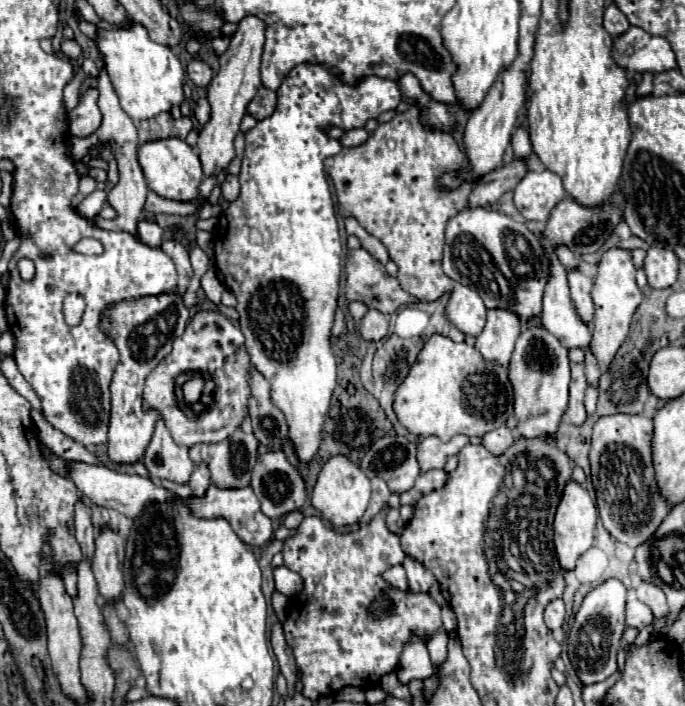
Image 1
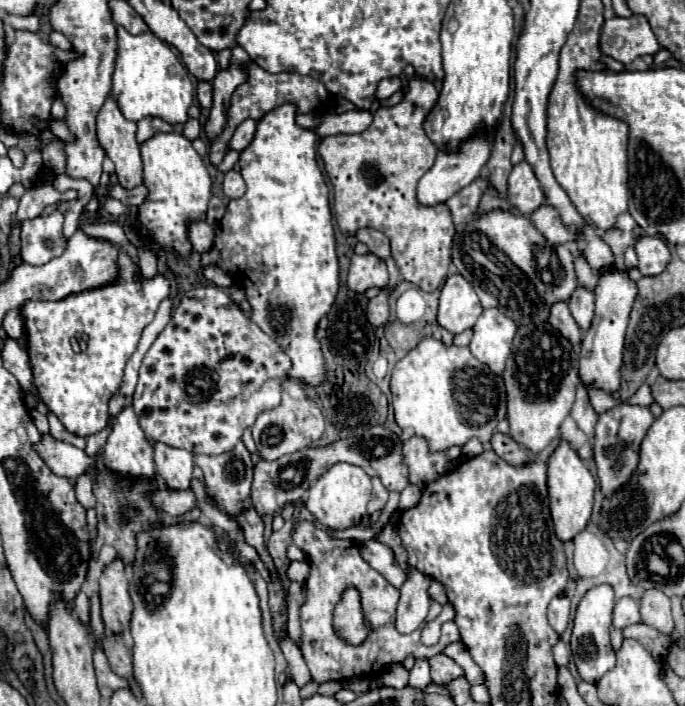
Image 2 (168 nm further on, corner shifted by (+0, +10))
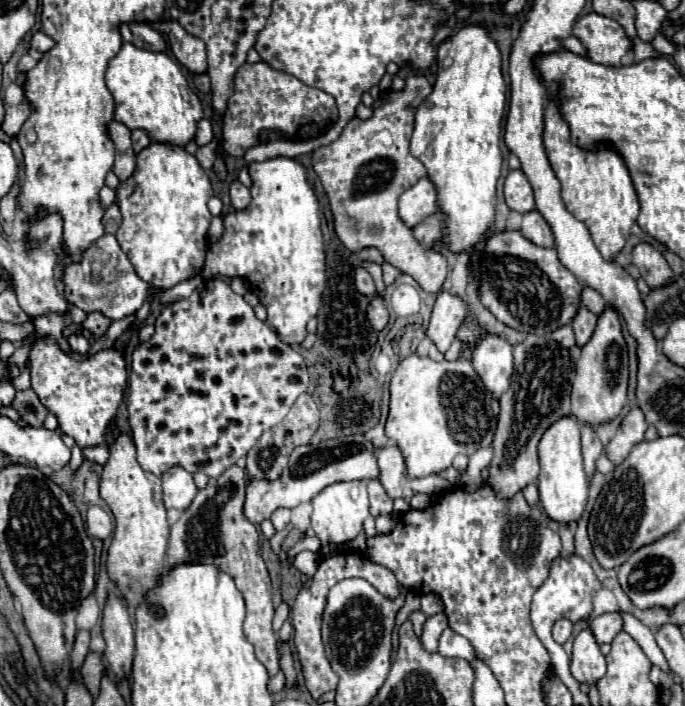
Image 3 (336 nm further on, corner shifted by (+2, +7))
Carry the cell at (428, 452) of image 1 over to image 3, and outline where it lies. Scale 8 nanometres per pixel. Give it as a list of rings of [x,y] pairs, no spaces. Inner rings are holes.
[[[388,444],[378,452],[378,464],[382,468],[380,482],[390,498],[410,500],[418,492],[438,494],[452,486],[448,480],[444,480],[438,474],[430,474],[424,478],[408,478],[404,454],[396,444]]]

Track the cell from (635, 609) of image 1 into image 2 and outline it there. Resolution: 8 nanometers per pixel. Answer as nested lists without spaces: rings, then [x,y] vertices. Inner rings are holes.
[[[624,597],[616,601],[612,611],[612,629],[626,629],[632,623],[640,621],[640,609],[638,603],[630,597]]]

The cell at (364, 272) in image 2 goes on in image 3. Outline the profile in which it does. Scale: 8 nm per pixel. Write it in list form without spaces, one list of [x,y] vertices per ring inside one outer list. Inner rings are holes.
[[[356,268],[354,270],[354,284],[356,284],[356,290],[368,298],[376,296],[376,284],[372,280],[372,276],[364,270],[364,268]]]

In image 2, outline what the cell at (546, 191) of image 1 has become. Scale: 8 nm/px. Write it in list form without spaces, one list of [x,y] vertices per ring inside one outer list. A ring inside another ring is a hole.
[[[522,161],[514,165],[510,177],[508,177],[508,201],[524,215],[530,217],[542,203],[544,203],[544,191],[532,171],[532,167]]]

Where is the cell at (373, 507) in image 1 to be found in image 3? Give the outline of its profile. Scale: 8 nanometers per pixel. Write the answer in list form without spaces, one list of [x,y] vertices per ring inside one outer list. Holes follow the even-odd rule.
[[[378,480],[368,482],[368,494],[370,494],[370,514],[392,514],[392,498],[386,494],[382,484]]]

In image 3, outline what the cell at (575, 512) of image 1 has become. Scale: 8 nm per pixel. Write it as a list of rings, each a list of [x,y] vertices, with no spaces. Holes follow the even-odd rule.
[[[574,418],[558,420],[558,424],[552,424],[540,444],[540,476],[538,476],[538,488],[540,488],[540,504],[544,512],[560,524],[578,522],[586,502],[588,502],[588,476],[582,466],[582,454],[580,454],[580,430],[578,422]]]

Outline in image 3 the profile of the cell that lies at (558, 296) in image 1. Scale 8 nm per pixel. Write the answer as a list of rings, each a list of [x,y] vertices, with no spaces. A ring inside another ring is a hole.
[[[566,324],[566,326],[560,326],[552,332],[552,338],[558,340],[562,346],[570,348],[570,350],[576,350],[576,340],[574,340],[574,332],[572,332],[572,326]]]

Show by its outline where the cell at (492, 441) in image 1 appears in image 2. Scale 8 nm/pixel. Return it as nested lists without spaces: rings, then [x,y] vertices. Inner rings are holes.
[[[496,433],[490,441],[492,449],[510,465],[514,467],[522,467],[522,465],[528,465],[532,461],[532,455],[526,453],[524,449],[520,449],[518,443],[514,443],[508,435],[502,435],[502,433]]]

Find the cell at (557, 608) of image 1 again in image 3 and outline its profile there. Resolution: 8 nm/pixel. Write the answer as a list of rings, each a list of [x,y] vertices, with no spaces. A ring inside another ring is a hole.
[[[566,618],[558,620],[558,622],[552,626],[552,636],[554,636],[554,640],[556,640],[558,644],[564,644],[564,642],[570,638],[570,634],[572,634],[572,622],[566,620]]]

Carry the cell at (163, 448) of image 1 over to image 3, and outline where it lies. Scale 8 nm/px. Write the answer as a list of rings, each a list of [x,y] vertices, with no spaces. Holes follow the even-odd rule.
[[[172,466],[162,474],[162,494],[166,508],[186,510],[192,504],[196,492],[198,488],[194,486],[192,474],[182,466]]]

